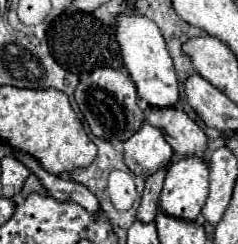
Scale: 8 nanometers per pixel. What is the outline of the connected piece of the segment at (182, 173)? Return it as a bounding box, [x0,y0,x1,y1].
[159,157,209,221]

